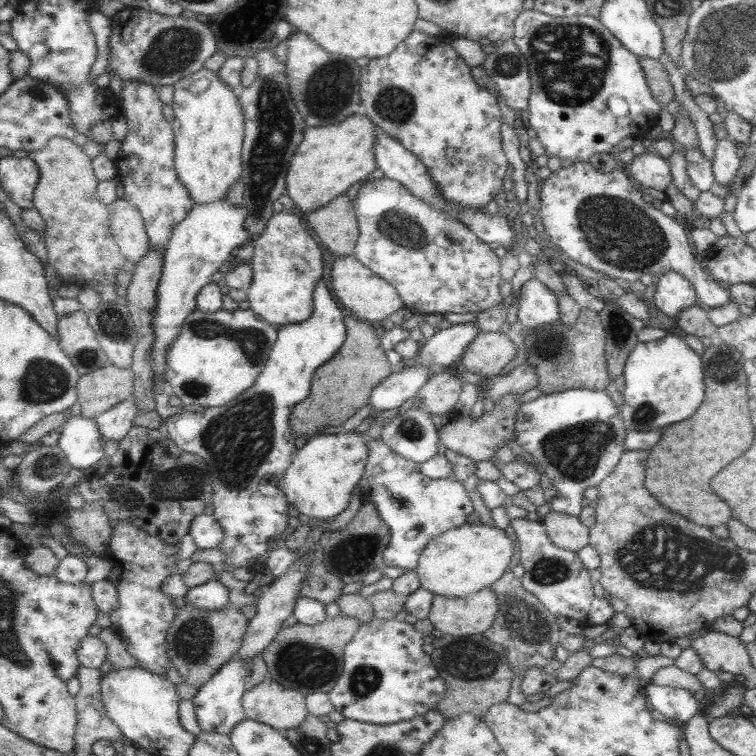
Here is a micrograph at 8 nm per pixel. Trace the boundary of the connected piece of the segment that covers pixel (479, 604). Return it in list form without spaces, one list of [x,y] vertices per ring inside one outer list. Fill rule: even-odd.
[[[492,588],[464,597],[436,595],[429,619],[441,632],[453,636],[483,634],[501,612],[499,597]]]

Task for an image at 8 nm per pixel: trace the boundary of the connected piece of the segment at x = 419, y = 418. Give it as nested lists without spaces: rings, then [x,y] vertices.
[[[417,402],[382,428],[383,442],[413,462],[424,463],[435,458],[439,454],[440,434],[428,413]]]

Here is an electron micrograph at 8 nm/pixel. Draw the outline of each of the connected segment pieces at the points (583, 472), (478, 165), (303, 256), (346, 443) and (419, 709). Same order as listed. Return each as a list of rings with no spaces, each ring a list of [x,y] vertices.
[[[573,388],[542,395],[538,400],[524,403],[519,410],[516,442],[532,456],[533,462],[549,478],[551,487],[559,493],[559,496],[549,502],[551,511],[568,515],[579,514],[583,490],[589,486],[596,488],[599,483],[603,482],[625,449],[623,440],[627,430],[620,418],[620,412],[606,393],[607,390],[601,389]]]
[[[414,31],[408,36],[408,39],[404,43],[401,43],[389,56],[385,58],[370,59],[367,66],[362,68],[360,74],[361,92],[360,97],[362,104],[365,106],[366,115],[384,132],[391,137],[397,139],[405,148],[412,150],[415,155],[419,156],[421,160],[424,160],[424,164],[431,170],[431,175],[437,179],[439,187],[441,187],[441,193],[453,201],[453,203],[459,203],[461,207],[485,207],[491,200],[495,200],[495,196],[503,189],[503,178],[506,178],[507,171],[511,169],[509,165],[509,159],[503,149],[503,137],[501,136],[501,126],[503,126],[503,112],[499,107],[499,96],[481,88],[475,80],[473,80],[472,66],[463,59],[463,57],[457,52],[457,49],[451,45],[450,36],[447,34],[441,34],[437,36],[424,34],[420,31]]]
[[[289,210],[274,214],[265,231],[254,237],[252,243],[254,277],[247,290],[249,308],[277,327],[305,322],[313,315],[315,290],[325,272],[323,247],[305,230],[301,218]]]
[[[315,434],[296,451],[291,467],[285,473],[285,495],[299,512],[314,518],[331,518],[341,514],[351,495],[359,490],[369,458],[369,445],[363,434]]]
[[[375,616],[371,622],[363,623],[354,640],[345,647],[343,670],[329,693],[333,706],[346,718],[373,724],[395,724],[427,715],[447,696],[448,684],[443,680],[441,669],[435,666],[432,654],[427,654],[423,646],[423,632],[409,622]]]

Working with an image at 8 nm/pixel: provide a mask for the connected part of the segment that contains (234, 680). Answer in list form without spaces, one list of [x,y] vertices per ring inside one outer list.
[[[236,656],[221,667],[221,670],[208,683],[199,688],[192,701],[202,731],[231,734],[235,726],[245,719],[241,702],[243,702],[243,694],[249,688],[247,679],[253,674],[251,665],[247,659]]]

